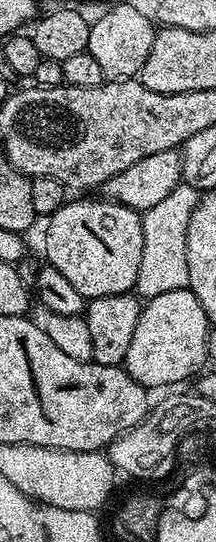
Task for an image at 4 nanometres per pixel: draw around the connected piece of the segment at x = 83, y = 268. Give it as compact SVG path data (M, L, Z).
M77 196L74 200L66 200L54 214L48 215L45 226L45 259L44 261L50 266L59 268L59 273L68 280L87 300L90 298L98 298L99 296L115 296L116 294L130 293L137 285L137 277L139 276L139 260L143 260L143 228L141 227L141 214L138 211L127 208L118 202L102 200L97 196Z

